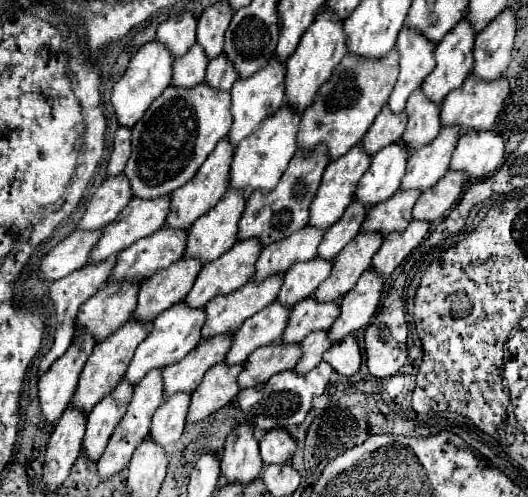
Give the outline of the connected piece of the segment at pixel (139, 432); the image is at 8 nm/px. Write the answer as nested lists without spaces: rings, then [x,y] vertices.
[[[156,368],[152,372],[148,372],[148,376],[144,376],[140,380],[140,384],[136,384],[136,390],[134,390],[134,396],[130,400],[130,406],[128,406],[128,412],[126,416],[120,420],[120,424],[116,426],[114,434],[110,436],[110,442],[102,454],[102,458],[98,460],[98,472],[102,478],[110,478],[114,476],[116,472],[124,470],[128,464],[130,464],[130,458],[136,450],[136,446],[148,436],[150,432],[150,420],[154,416],[154,412],[158,410],[158,406],[164,402],[164,382],[162,382],[162,368]]]

